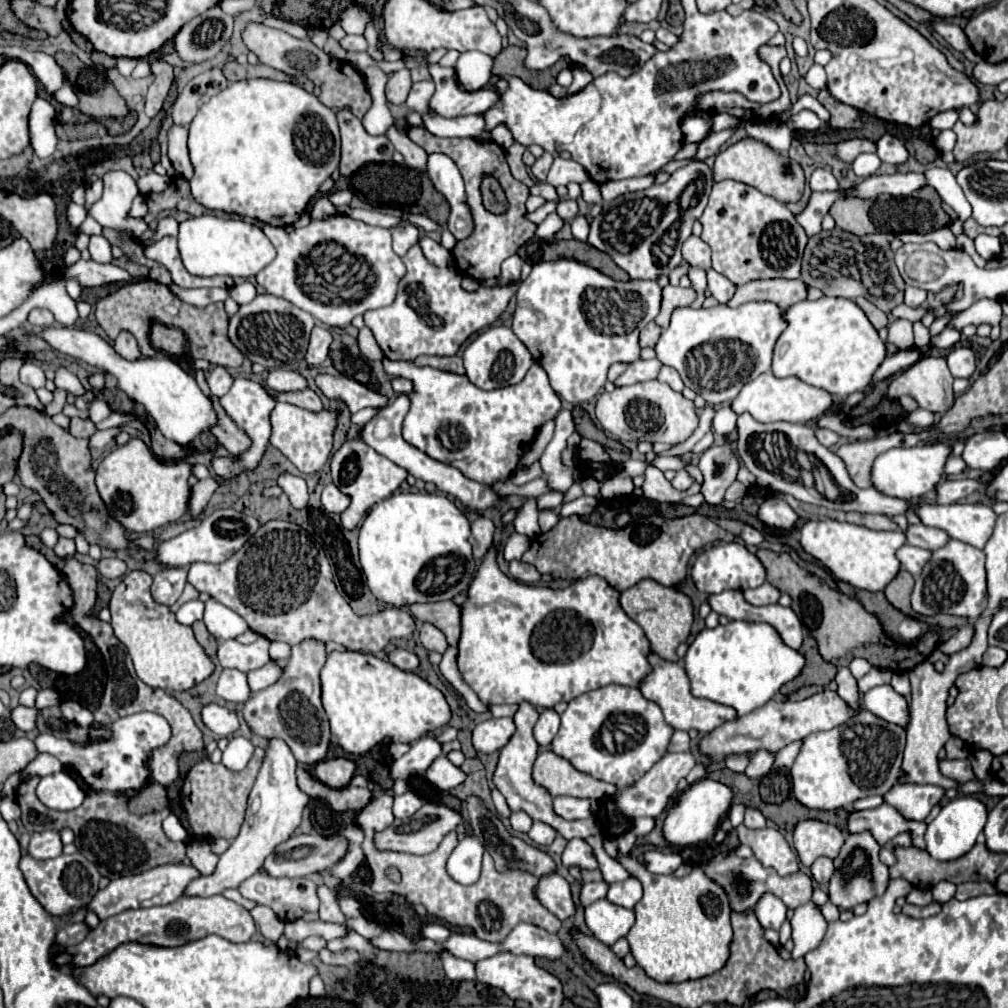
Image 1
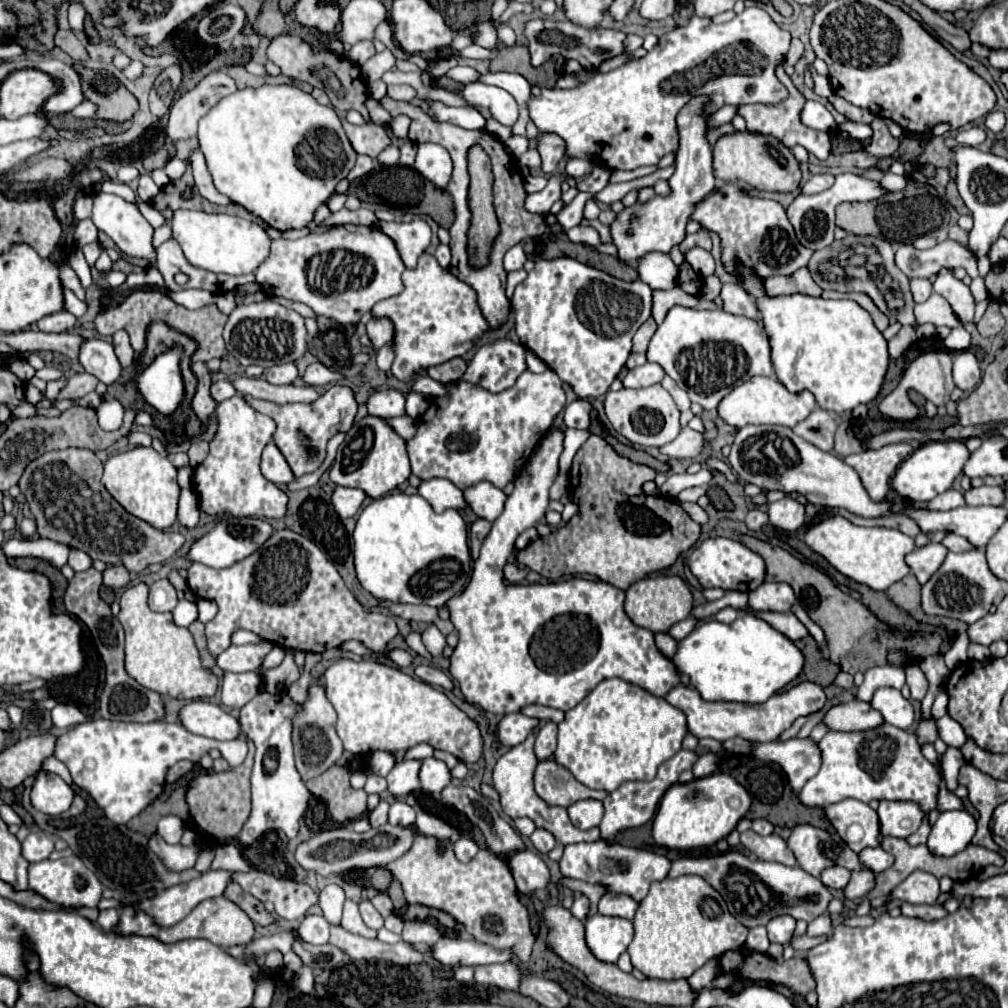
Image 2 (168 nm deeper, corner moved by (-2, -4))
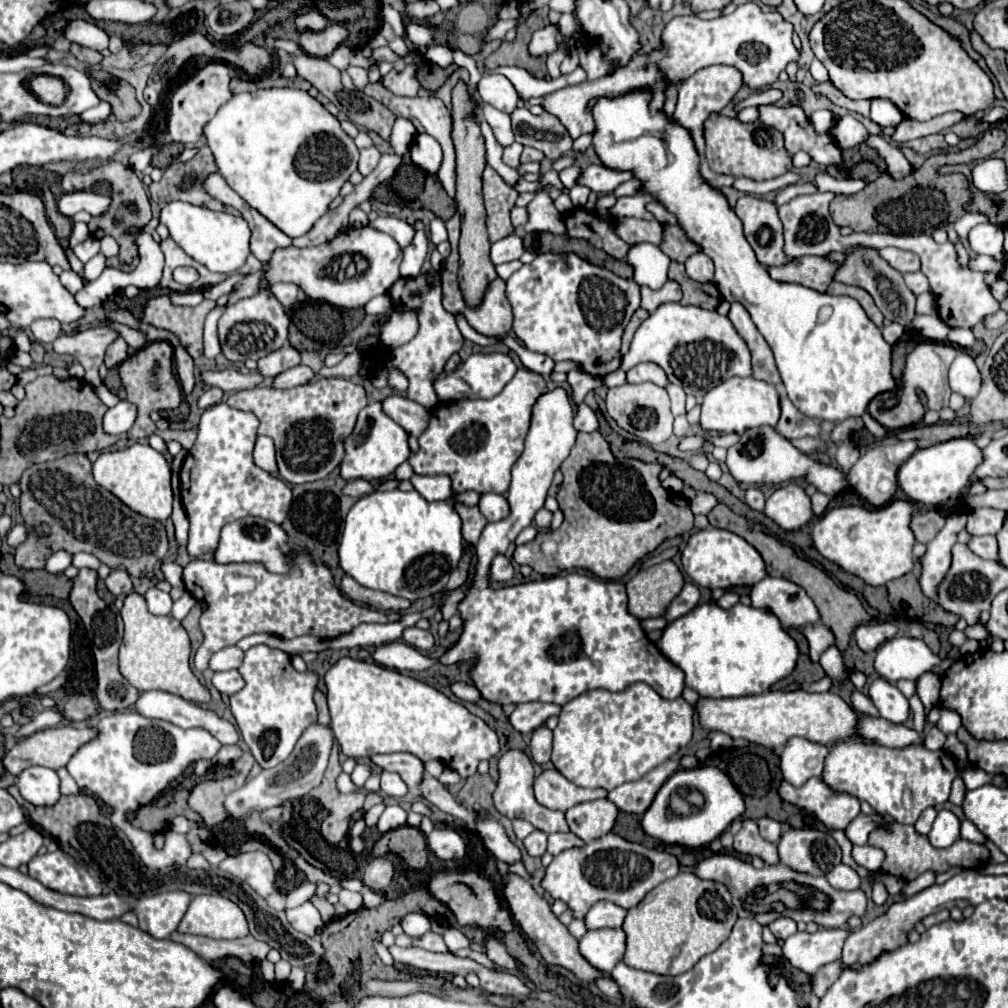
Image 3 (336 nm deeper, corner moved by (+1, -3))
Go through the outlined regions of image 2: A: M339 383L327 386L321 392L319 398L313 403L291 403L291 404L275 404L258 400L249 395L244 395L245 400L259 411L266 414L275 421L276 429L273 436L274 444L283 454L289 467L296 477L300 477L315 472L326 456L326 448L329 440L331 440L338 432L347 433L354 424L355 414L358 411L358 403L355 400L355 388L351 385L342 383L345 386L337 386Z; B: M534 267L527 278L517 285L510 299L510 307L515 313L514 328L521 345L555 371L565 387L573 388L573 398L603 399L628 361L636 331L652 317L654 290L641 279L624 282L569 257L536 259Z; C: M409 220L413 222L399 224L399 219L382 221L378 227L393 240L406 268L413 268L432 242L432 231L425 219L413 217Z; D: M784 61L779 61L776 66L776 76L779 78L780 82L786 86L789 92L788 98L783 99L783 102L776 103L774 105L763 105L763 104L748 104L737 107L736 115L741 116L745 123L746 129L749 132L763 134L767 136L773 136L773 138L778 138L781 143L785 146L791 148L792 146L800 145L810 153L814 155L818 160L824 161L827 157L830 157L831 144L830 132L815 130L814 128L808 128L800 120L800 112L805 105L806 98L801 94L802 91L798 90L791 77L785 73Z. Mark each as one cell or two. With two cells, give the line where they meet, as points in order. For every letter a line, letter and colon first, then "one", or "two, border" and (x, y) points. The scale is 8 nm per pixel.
A: one
B: one
C: one
D: one

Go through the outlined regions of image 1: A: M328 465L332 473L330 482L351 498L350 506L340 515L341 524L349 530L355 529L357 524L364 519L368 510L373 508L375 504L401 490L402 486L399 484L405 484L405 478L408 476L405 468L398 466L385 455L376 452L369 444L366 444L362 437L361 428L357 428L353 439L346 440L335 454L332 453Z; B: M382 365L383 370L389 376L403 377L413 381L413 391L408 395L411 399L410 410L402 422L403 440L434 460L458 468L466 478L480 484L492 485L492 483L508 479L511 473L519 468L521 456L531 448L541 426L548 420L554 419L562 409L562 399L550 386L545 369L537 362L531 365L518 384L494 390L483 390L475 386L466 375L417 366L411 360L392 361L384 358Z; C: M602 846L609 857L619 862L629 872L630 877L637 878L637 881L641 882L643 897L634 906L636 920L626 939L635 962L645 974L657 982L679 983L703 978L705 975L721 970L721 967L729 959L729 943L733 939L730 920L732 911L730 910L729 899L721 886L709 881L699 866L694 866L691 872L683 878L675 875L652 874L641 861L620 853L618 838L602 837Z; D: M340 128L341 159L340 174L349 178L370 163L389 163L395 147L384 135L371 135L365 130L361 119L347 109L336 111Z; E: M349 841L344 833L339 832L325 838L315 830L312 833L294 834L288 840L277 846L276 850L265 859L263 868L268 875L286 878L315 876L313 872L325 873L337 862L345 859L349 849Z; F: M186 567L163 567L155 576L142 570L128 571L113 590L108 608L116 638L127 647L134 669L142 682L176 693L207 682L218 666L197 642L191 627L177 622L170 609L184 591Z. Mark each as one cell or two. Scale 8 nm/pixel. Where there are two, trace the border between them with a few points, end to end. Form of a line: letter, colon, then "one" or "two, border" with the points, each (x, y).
A: one
B: one
C: one
D: one
E: one
F: two, border (152, 576), (149, 589), (150, 595), (158, 603), (169, 607)

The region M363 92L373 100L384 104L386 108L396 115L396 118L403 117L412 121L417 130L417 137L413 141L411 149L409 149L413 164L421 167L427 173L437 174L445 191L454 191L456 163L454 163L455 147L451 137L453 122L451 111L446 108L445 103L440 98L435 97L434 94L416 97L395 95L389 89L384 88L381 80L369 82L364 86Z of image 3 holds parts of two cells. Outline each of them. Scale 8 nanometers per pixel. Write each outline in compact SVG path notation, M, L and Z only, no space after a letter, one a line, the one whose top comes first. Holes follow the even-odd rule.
M378 80L378 82L369 82L364 86L363 92L365 95L373 98L373 100L377 100L377 102L384 104L386 108L390 109L390 111L396 115L396 118L403 117L412 121L412 124L414 124L414 127L416 127L417 134L427 133L429 136L434 137L438 143L440 143L443 151L443 158L437 177L445 191L454 191L454 181L456 181L456 163L454 163L455 147L451 137L453 122L451 111L446 108L445 103L442 102L440 98L435 97L434 94L416 97L395 95L389 89L384 88L381 80Z
M427 133L417 134L409 151L413 164L421 167L427 173L438 174L438 170L441 168L443 151L440 143L434 137Z

